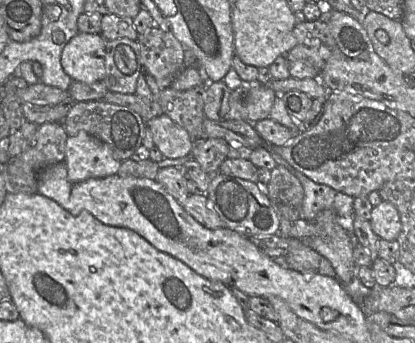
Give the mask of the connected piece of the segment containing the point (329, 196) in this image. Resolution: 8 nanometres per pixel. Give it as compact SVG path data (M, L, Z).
M272 153L278 165L284 166L301 182L304 198L300 209L300 219L314 220L322 211L332 210L339 219L353 216L354 197L337 191L325 184L319 184L294 169L280 155Z

